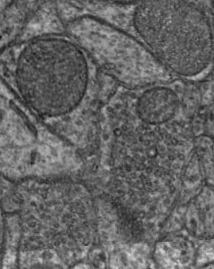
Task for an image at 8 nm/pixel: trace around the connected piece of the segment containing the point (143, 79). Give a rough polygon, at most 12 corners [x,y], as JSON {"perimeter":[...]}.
{"perimeter":[[98,19],[66,25],[99,71],[139,88],[171,82],[143,45]]}

